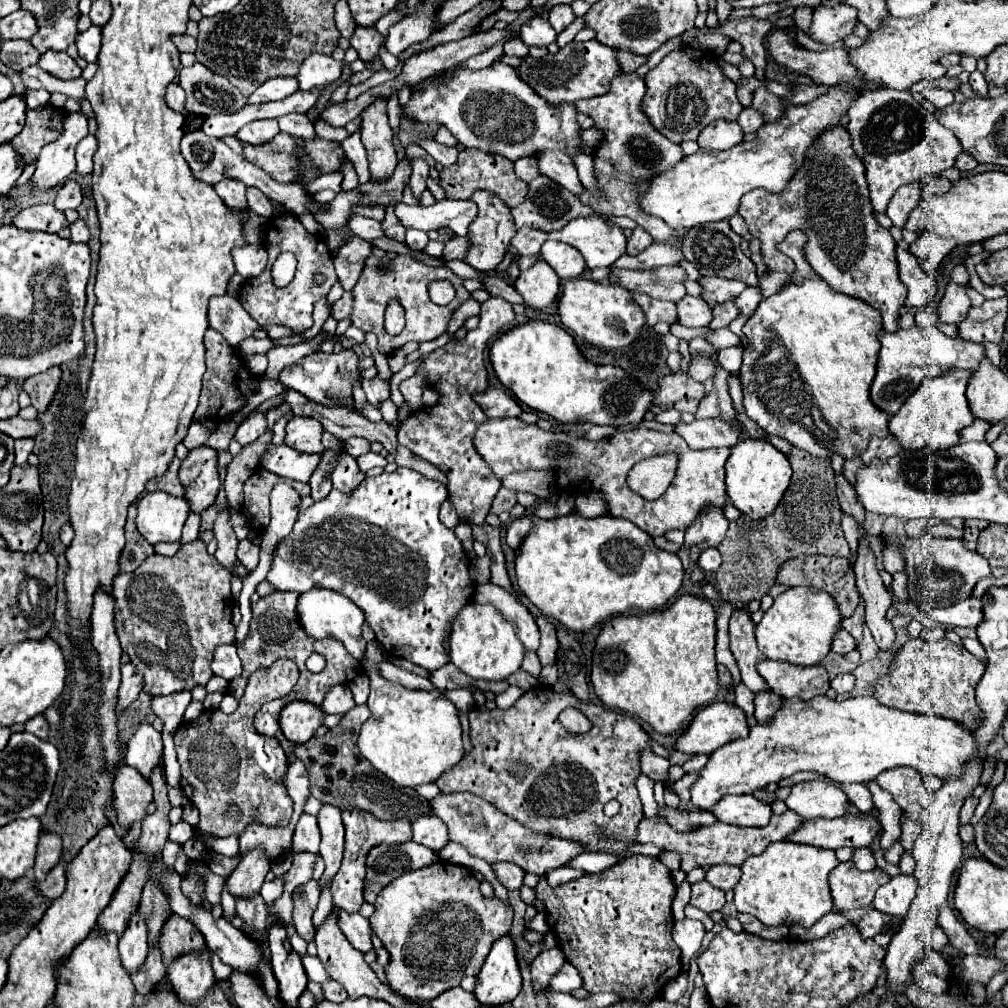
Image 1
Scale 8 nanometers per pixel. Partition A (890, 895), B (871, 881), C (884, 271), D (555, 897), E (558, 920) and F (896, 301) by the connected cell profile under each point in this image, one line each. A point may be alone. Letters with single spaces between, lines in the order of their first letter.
A
B
C F
D E

